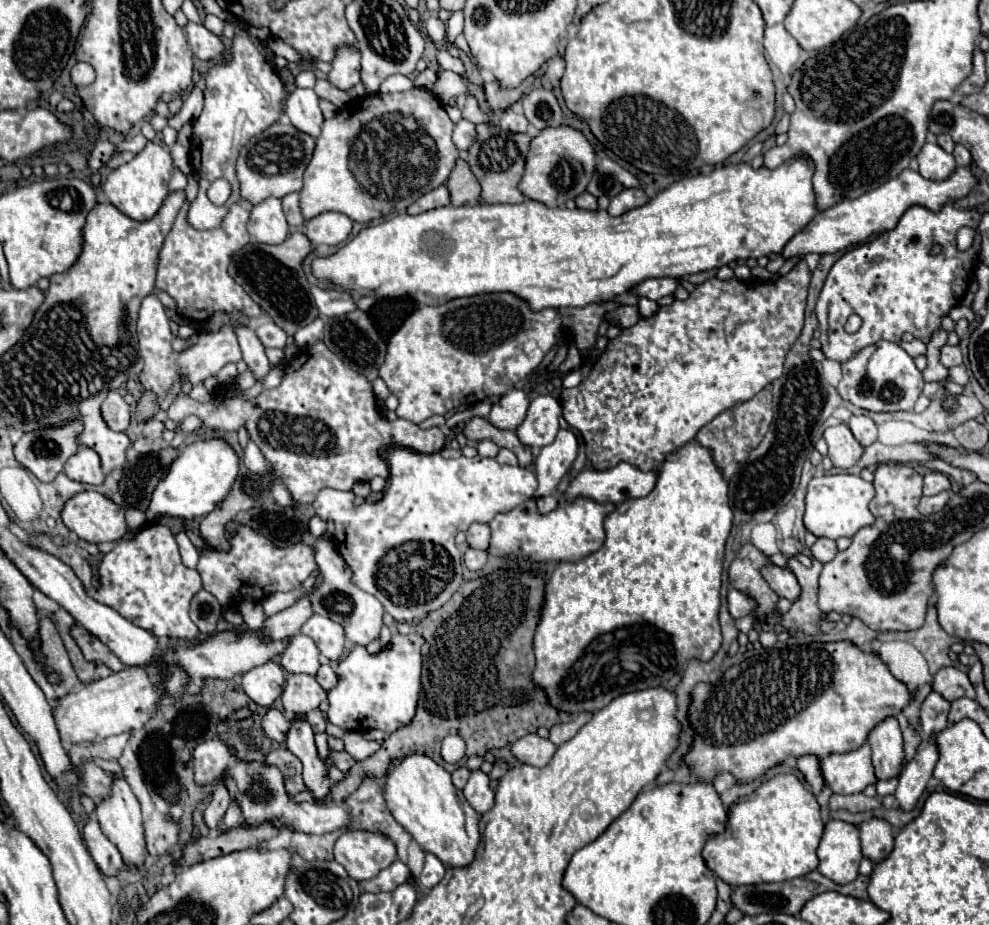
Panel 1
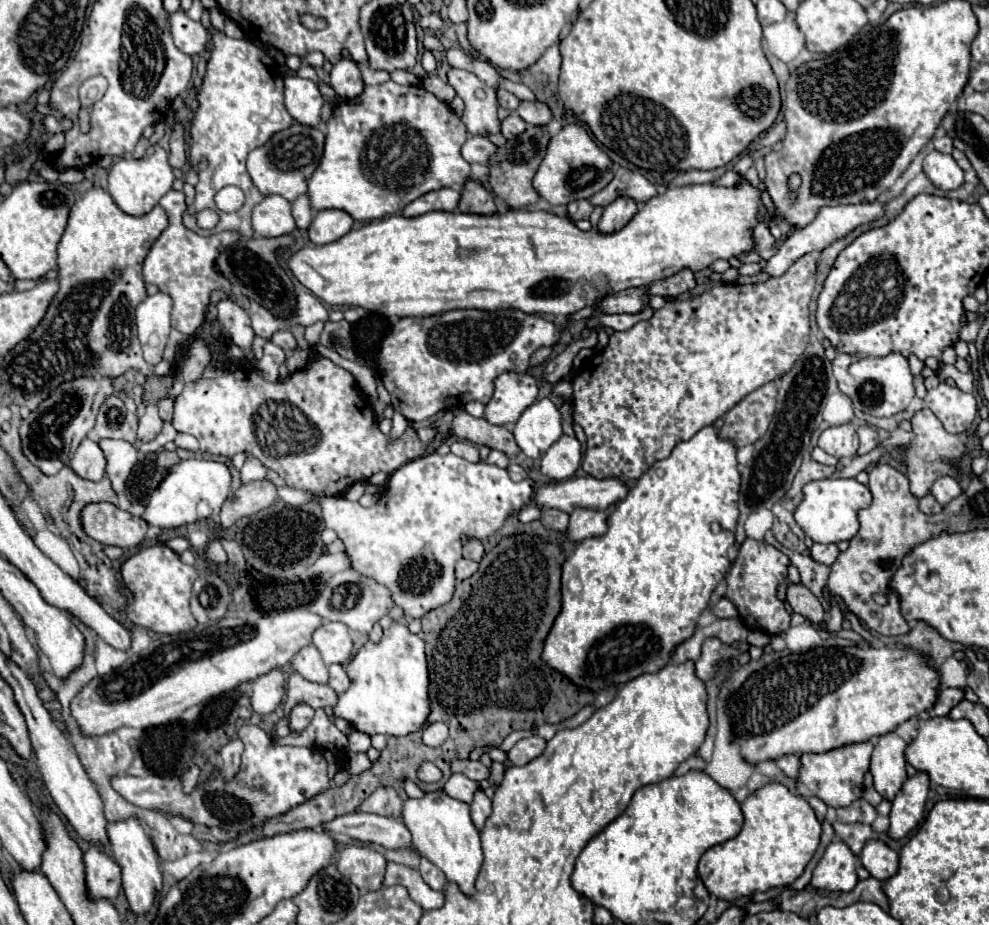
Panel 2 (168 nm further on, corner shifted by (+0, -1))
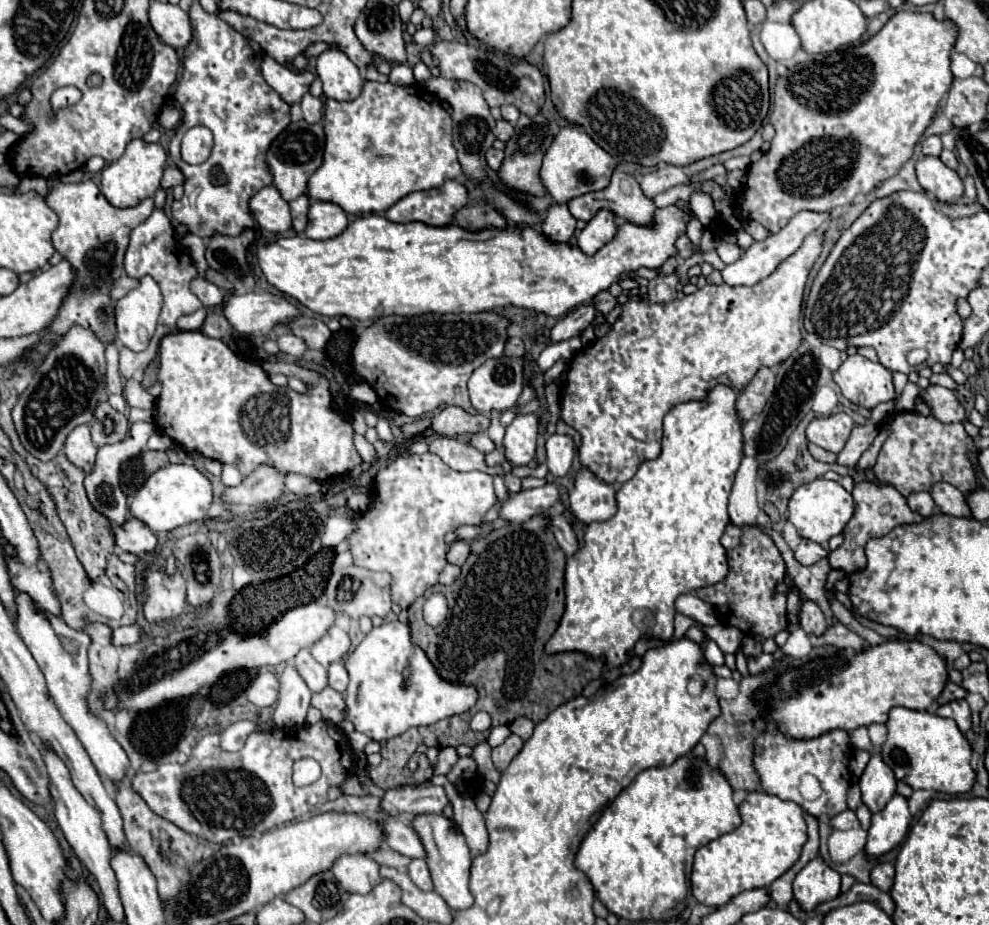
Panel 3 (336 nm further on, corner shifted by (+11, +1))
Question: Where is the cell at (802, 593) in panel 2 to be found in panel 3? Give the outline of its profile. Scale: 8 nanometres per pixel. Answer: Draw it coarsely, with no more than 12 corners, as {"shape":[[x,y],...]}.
{"shape":[[803,600],[799,626],[807,634],[825,634],[829,628],[821,608]]}

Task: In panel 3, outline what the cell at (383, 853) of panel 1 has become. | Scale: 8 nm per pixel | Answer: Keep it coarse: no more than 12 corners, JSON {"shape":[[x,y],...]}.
{"shape":[[343,854],[331,872],[351,894],[381,882],[379,864],[365,854]]}

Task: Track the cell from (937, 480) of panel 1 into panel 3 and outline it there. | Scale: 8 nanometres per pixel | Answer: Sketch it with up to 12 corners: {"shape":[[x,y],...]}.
{"shape":[[939,482],[931,496],[941,512],[971,516],[965,494]]}

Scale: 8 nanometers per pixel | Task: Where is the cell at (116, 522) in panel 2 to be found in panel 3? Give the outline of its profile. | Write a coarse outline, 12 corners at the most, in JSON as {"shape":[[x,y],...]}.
{"shape":[[137,518],[115,532],[115,544],[131,554],[157,548],[157,536]]}

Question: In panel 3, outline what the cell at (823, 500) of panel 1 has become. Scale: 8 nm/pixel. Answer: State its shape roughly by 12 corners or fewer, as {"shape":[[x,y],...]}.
{"shape":[[817,478],[789,500],[801,538],[827,544],[855,510],[839,482]]}

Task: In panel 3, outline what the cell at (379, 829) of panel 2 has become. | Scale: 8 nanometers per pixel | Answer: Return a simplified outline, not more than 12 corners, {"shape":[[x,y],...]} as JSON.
{"shape":[[385,818],[385,844],[409,858],[427,856],[411,826]]}

